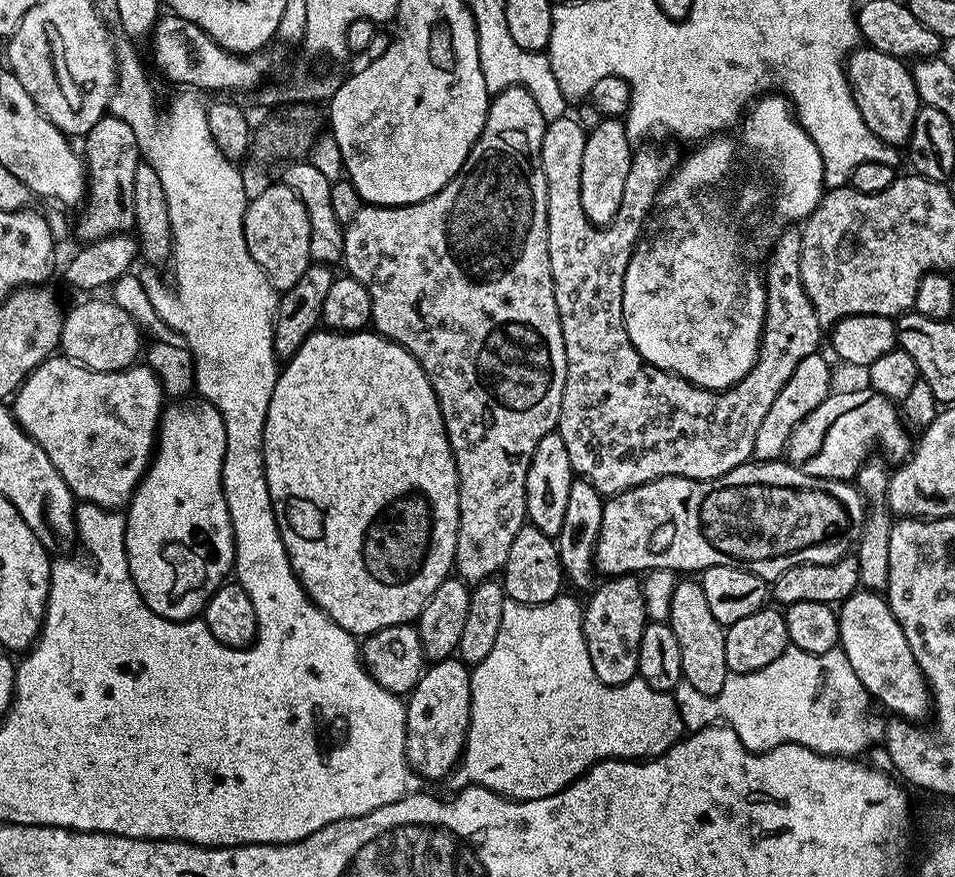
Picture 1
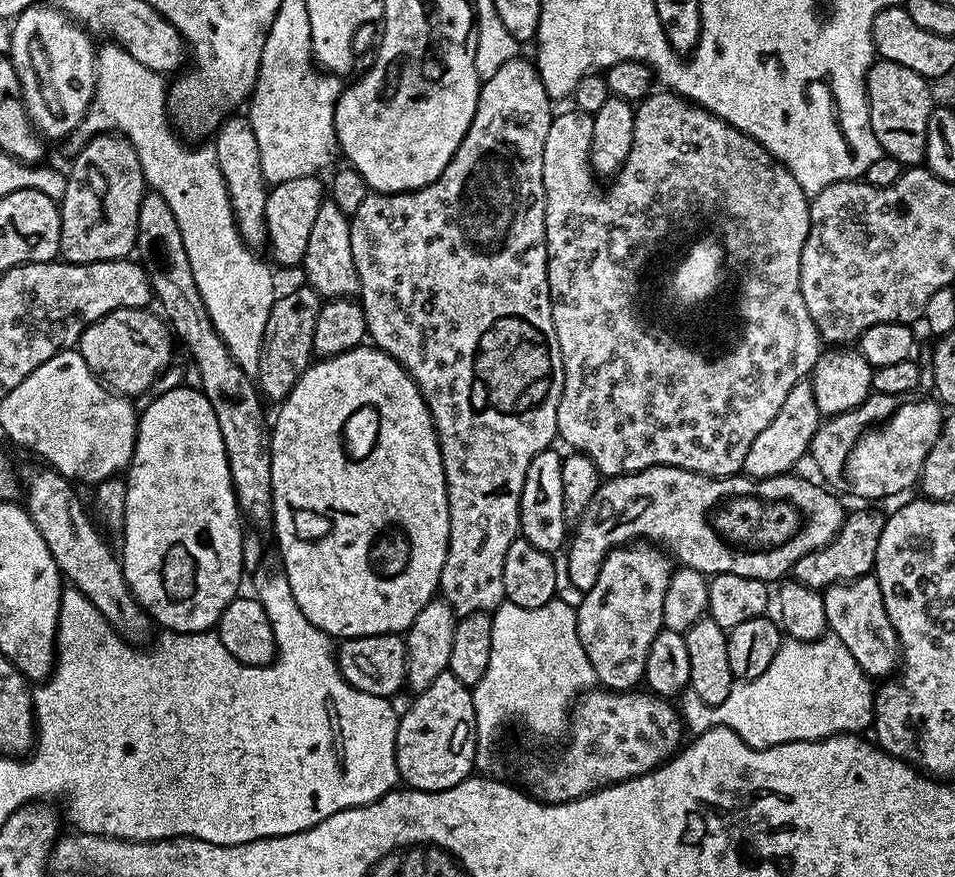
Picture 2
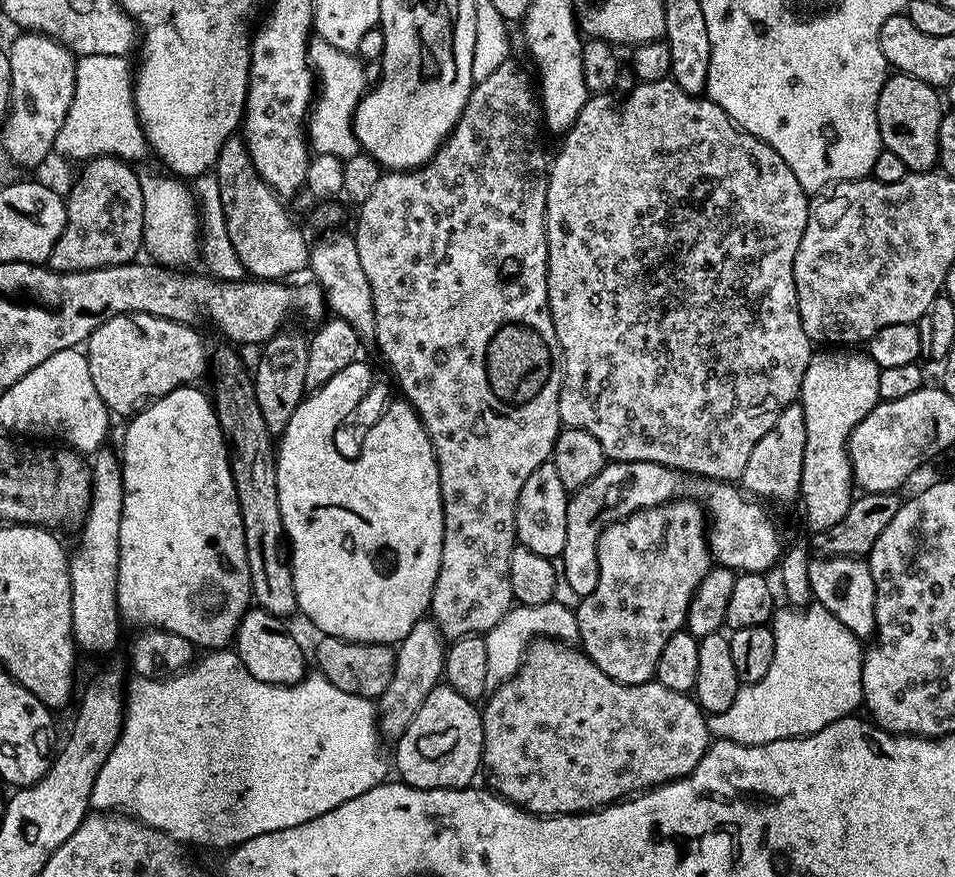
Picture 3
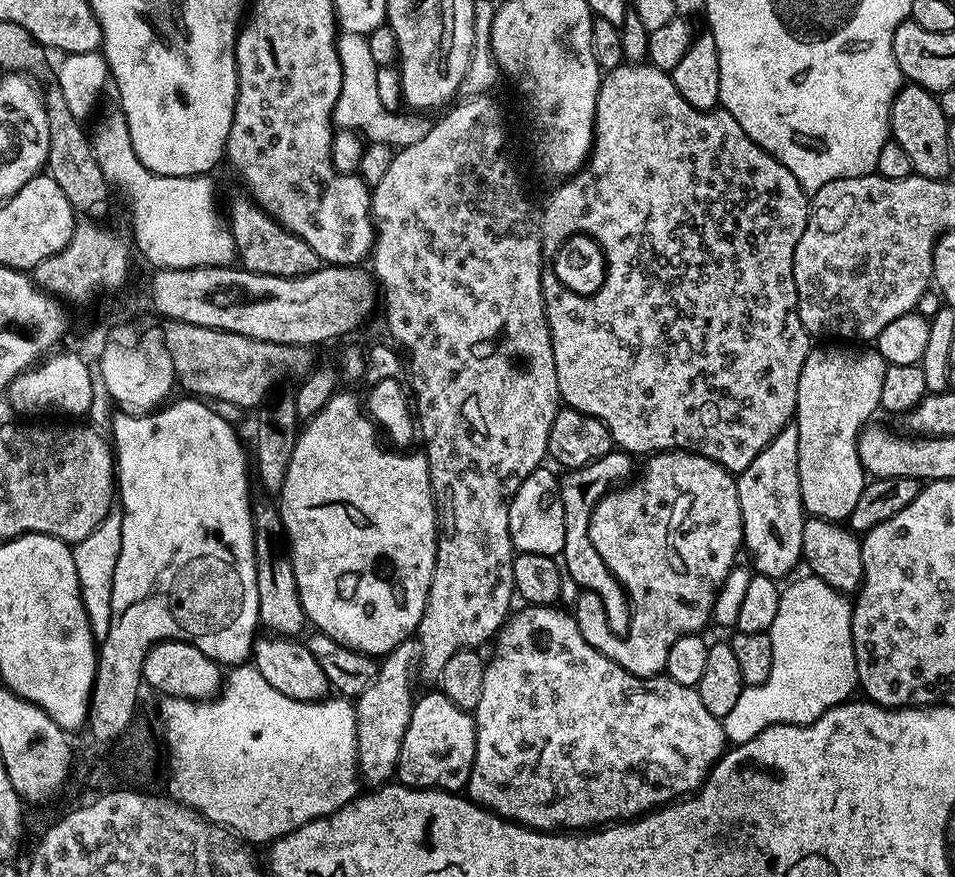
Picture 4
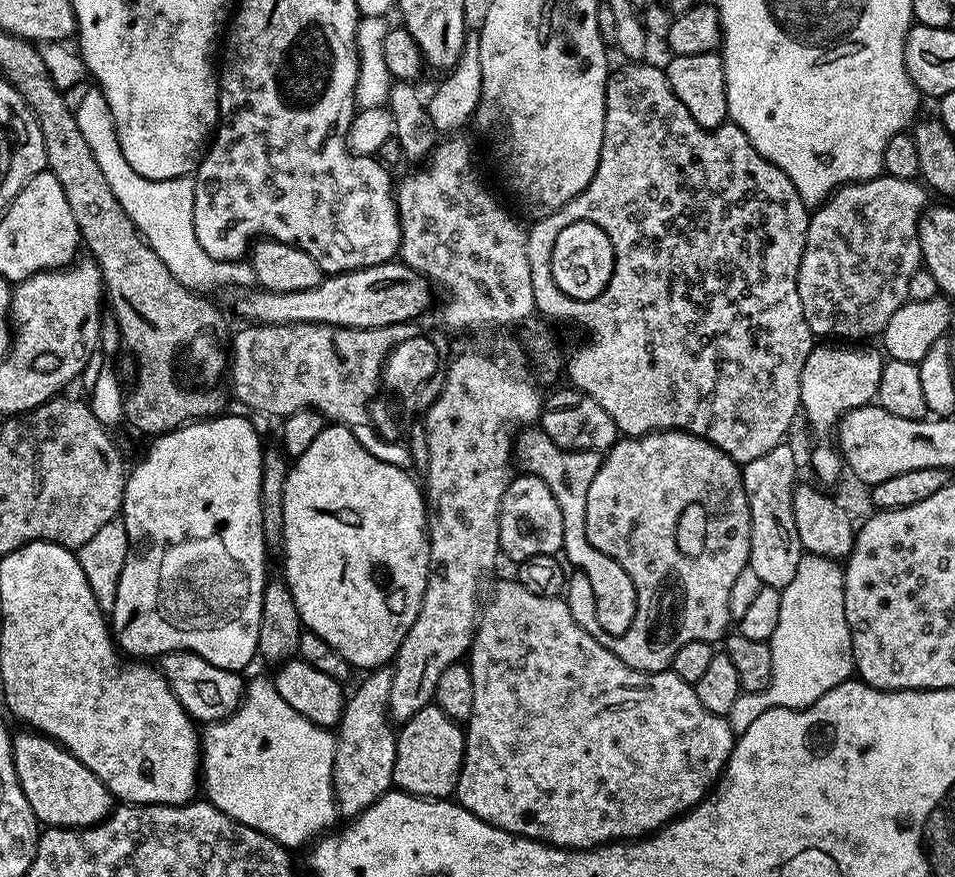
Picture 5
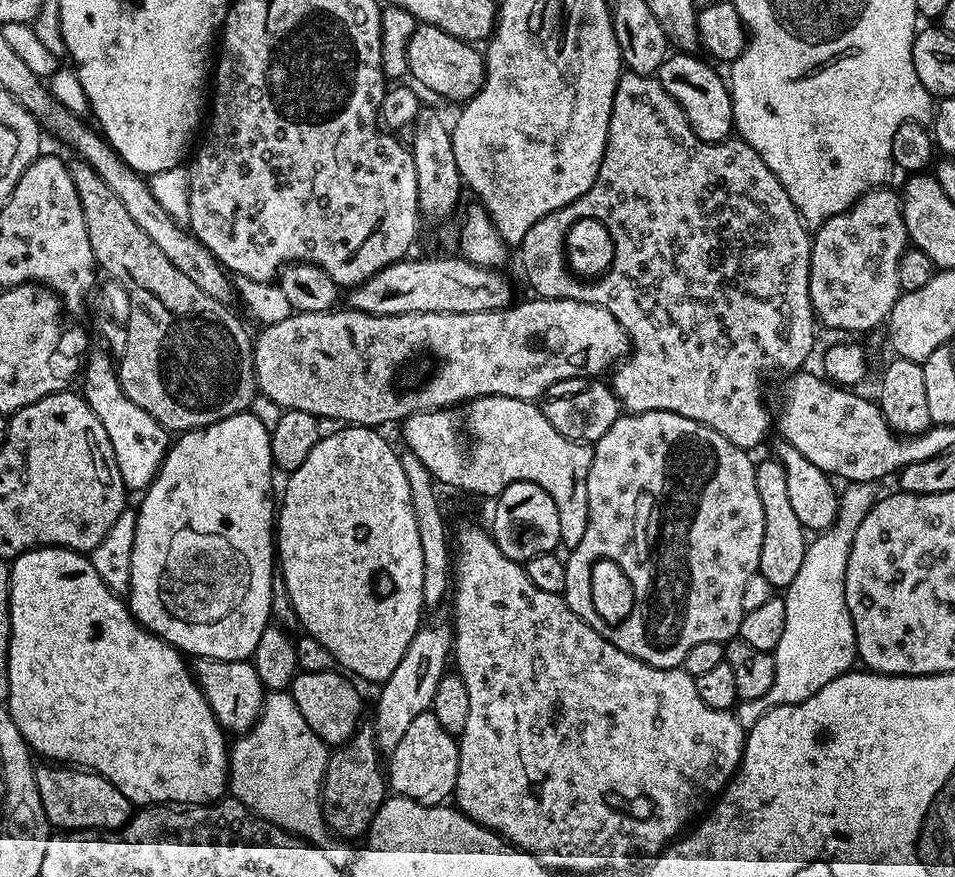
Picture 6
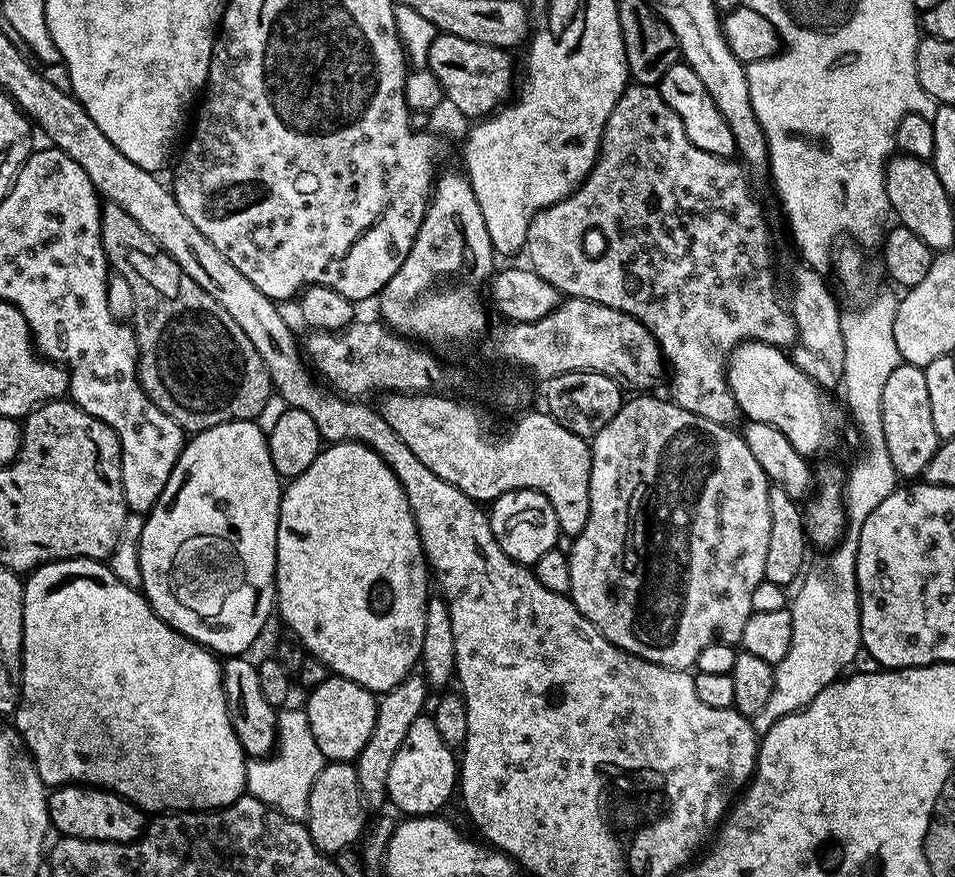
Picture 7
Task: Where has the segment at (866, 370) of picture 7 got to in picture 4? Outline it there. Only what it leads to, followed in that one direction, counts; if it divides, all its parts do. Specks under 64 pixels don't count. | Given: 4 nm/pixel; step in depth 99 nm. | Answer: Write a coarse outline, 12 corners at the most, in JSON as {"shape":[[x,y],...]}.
{"shape":[[804,574],[780,594],[770,678],[722,718],[750,742],[857,691],[852,604]]}

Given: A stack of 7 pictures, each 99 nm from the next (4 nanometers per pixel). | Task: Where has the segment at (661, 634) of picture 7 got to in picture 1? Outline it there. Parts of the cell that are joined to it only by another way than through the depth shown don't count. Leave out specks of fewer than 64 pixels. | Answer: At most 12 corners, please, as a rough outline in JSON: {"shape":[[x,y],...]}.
{"shape":[[613,576],[582,608],[586,650],[604,684],[638,676],[644,589]]}

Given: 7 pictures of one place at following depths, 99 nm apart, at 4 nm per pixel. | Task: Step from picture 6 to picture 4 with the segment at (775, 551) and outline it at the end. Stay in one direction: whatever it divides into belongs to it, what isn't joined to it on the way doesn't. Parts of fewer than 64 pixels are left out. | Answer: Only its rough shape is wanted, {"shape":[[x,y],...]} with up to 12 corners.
{"shape":[[798,430],[736,476],[746,556],[761,576],[801,563]]}

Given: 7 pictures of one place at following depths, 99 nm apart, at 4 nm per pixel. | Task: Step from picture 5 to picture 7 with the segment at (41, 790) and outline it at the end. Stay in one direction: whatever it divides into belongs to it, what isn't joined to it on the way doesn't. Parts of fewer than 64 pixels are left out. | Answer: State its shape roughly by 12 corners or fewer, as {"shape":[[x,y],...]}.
{"shape":[[61,784],[48,823],[60,836],[137,840],[146,816],[117,792]]}

